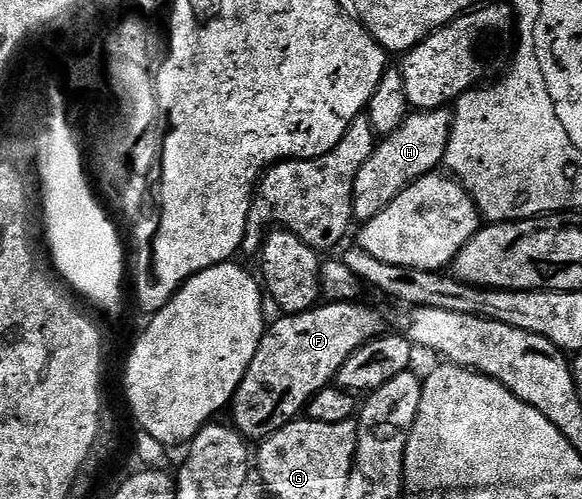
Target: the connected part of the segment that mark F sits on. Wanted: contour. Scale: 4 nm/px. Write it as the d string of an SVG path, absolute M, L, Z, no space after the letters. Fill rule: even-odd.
M359 301L320 303L303 313L280 316L280 321L266 326L257 355L253 355L253 363L245 371L235 396L229 402L229 414L235 420L231 421L243 437L262 439L296 420L302 414L299 412L308 408L311 398L336 380L339 368L349 359L349 355L384 332L382 315L373 306L363 304Z

